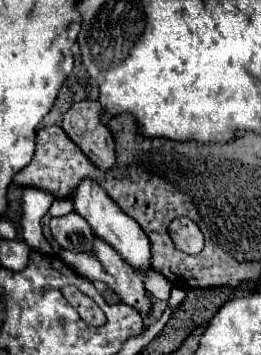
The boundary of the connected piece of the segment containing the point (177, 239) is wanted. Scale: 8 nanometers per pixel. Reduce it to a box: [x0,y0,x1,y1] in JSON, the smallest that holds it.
[169,218,203,254]

